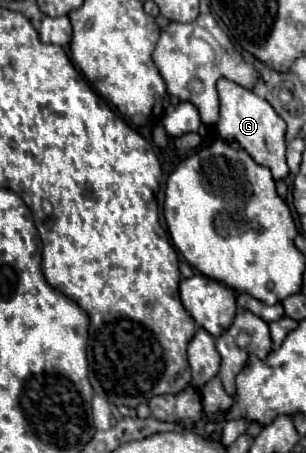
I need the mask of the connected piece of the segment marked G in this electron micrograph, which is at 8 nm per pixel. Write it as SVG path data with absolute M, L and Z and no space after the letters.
M226 78L218 82L218 96L220 96L220 118L216 132L218 136L228 142L236 150L244 150L256 164L268 166L272 172L272 178L286 180L288 178L288 164L286 164L286 142L284 132L286 124L284 120L274 112L274 108L260 96L256 96L252 90L246 90Z

